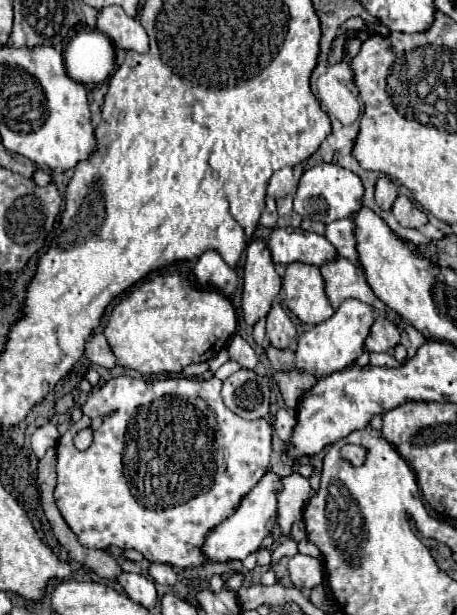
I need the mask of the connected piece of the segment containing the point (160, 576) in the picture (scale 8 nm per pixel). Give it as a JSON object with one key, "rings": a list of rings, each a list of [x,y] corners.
{"rings":[[[149,563],[149,575],[153,577],[155,583],[161,583],[161,585],[175,585],[177,581],[177,573],[173,571],[171,565],[165,565],[165,563]]]}

